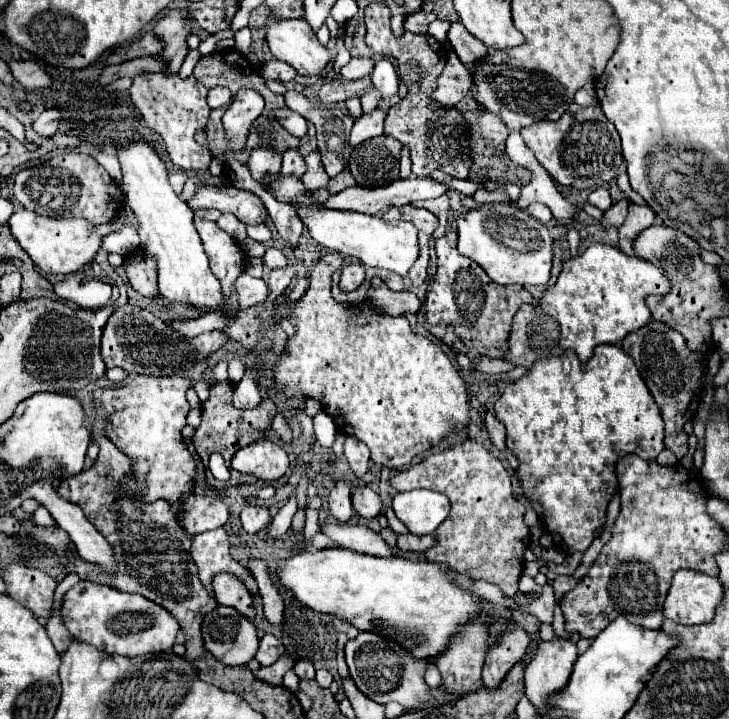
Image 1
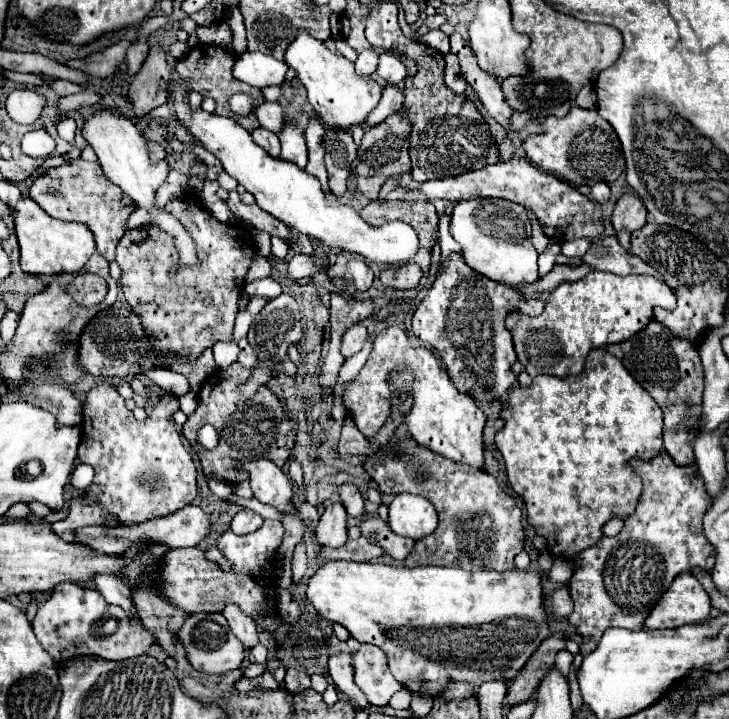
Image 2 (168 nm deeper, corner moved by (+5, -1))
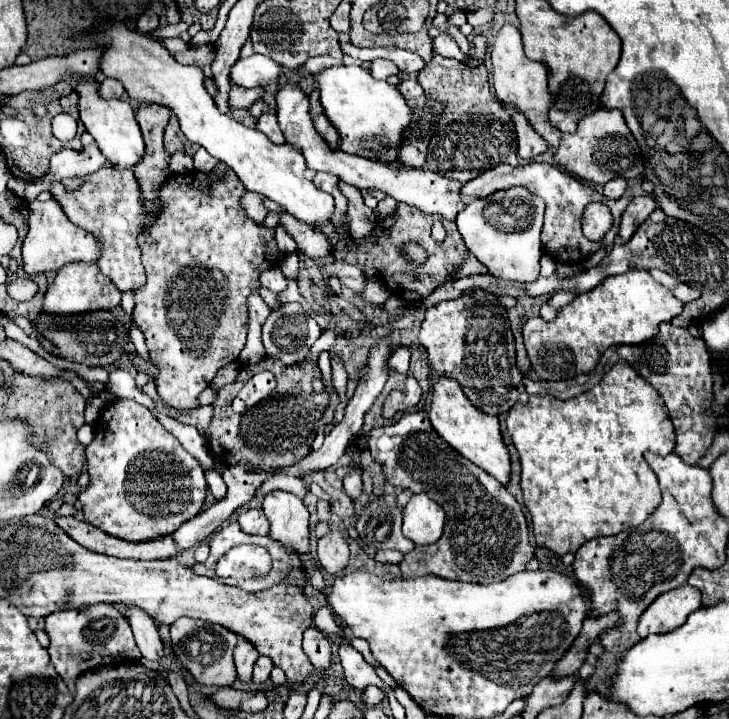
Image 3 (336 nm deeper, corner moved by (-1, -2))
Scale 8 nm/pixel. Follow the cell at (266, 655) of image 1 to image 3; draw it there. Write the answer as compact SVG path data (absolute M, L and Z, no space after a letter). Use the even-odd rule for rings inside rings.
M260 657L258 661L256 661L256 665L254 665L254 683L256 685L262 685L264 681L268 681L270 679L270 671L272 671L272 663L270 663L270 659L266 659L266 657Z

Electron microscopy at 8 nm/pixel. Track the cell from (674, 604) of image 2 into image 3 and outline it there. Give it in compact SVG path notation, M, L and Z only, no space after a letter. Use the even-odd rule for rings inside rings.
M682 585L660 595L638 621L638 635L646 639L652 633L668 633L684 625L688 615L702 607L702 593L690 585Z

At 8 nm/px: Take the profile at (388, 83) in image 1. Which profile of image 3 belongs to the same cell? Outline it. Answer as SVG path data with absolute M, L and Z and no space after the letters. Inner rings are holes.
M384 47L384 49L378 49L378 57L384 57L384 59L390 59L398 65L398 69L402 73L418 73L426 63L422 61L422 57L418 57L416 53L410 53L410 51L404 51L404 49L396 49L396 47Z

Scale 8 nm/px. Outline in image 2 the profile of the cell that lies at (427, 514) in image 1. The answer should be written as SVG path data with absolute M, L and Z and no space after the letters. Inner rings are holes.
M404 492L392 500L388 522L392 532L420 540L436 530L438 514L432 502L424 496Z

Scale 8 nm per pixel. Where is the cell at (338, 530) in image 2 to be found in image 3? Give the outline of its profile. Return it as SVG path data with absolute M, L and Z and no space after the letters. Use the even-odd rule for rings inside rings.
M330 531L326 537L318 539L318 561L322 569L330 575L340 575L348 565L348 543L340 531Z

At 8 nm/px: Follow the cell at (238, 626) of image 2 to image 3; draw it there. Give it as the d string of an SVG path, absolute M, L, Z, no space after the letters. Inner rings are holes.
M238 639L238 645L234 649L234 663L236 663L238 679L242 683L248 683L252 679L252 667L256 659L258 659L258 651L254 651L254 647L250 647L250 643L246 643L244 639Z

